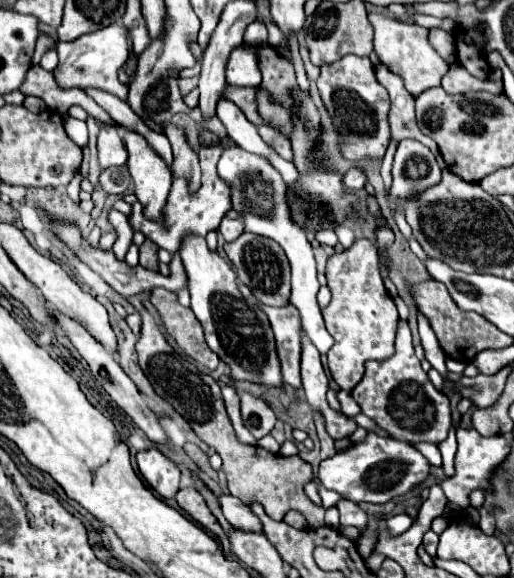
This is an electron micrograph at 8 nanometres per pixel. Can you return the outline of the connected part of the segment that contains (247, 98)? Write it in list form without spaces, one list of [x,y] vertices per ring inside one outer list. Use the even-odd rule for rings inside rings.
[[[227,87],[223,93],[223,99],[235,103],[253,125],[265,125],[265,119],[257,111],[257,89],[255,87],[245,87],[245,89]]]

